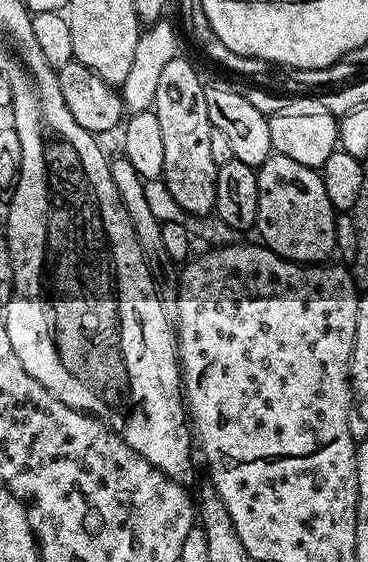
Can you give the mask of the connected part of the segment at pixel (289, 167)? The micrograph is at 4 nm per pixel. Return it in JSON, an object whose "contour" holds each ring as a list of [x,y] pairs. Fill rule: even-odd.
{"contour":[[[272,153],[269,159],[263,165],[256,167],[257,183],[259,184],[259,212],[257,213],[256,233],[261,233],[260,241],[271,252],[275,252],[280,258],[286,258],[288,262],[299,262],[302,264],[325,264],[330,261],[329,257],[334,257],[337,248],[337,216],[338,211],[333,209],[331,200],[327,196],[327,188],[323,184],[320,173],[314,167],[307,164],[298,164],[295,160],[291,160],[282,154]]]}

